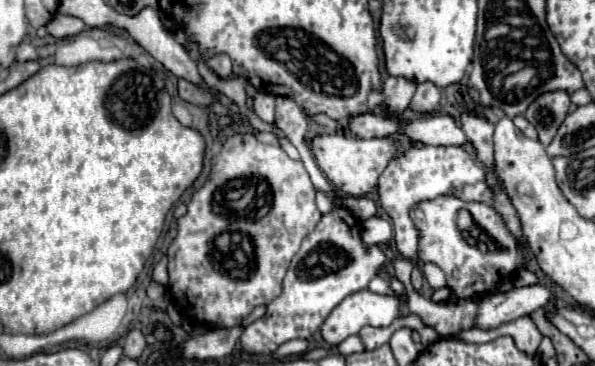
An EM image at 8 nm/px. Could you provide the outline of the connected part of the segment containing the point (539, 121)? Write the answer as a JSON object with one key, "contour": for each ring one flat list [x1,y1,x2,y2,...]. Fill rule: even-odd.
{"contour":[[564,90,544,92,540,94,524,112,524,118,536,126,540,142,548,146,552,142,560,122,566,118,570,108,570,96]]}

